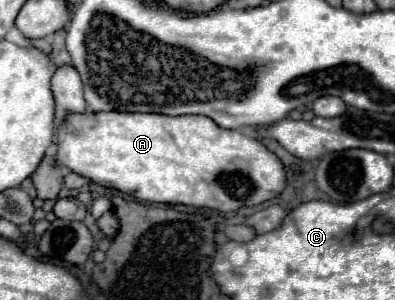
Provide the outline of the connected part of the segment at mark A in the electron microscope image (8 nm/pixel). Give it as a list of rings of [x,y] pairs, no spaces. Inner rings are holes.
[[[82,113],[82,115],[74,115],[66,121],[64,127],[58,127],[58,137],[60,137],[60,149],[58,149],[58,161],[66,167],[70,167],[74,173],[88,177],[90,181],[102,185],[102,187],[110,187],[110,189],[118,189],[122,193],[130,193],[136,199],[148,201],[148,203],[172,203],[172,205],[194,205],[194,207],[208,207],[208,209],[216,209],[216,211],[238,211],[242,207],[256,207],[262,205],[274,197],[278,197],[284,189],[286,189],[286,169],[284,163],[266,149],[264,143],[260,143],[254,137],[248,137],[240,131],[234,129],[220,129],[214,121],[210,121],[208,117],[202,115],[180,115],[180,117],[168,117],[168,115],[154,115],[154,113]]]

